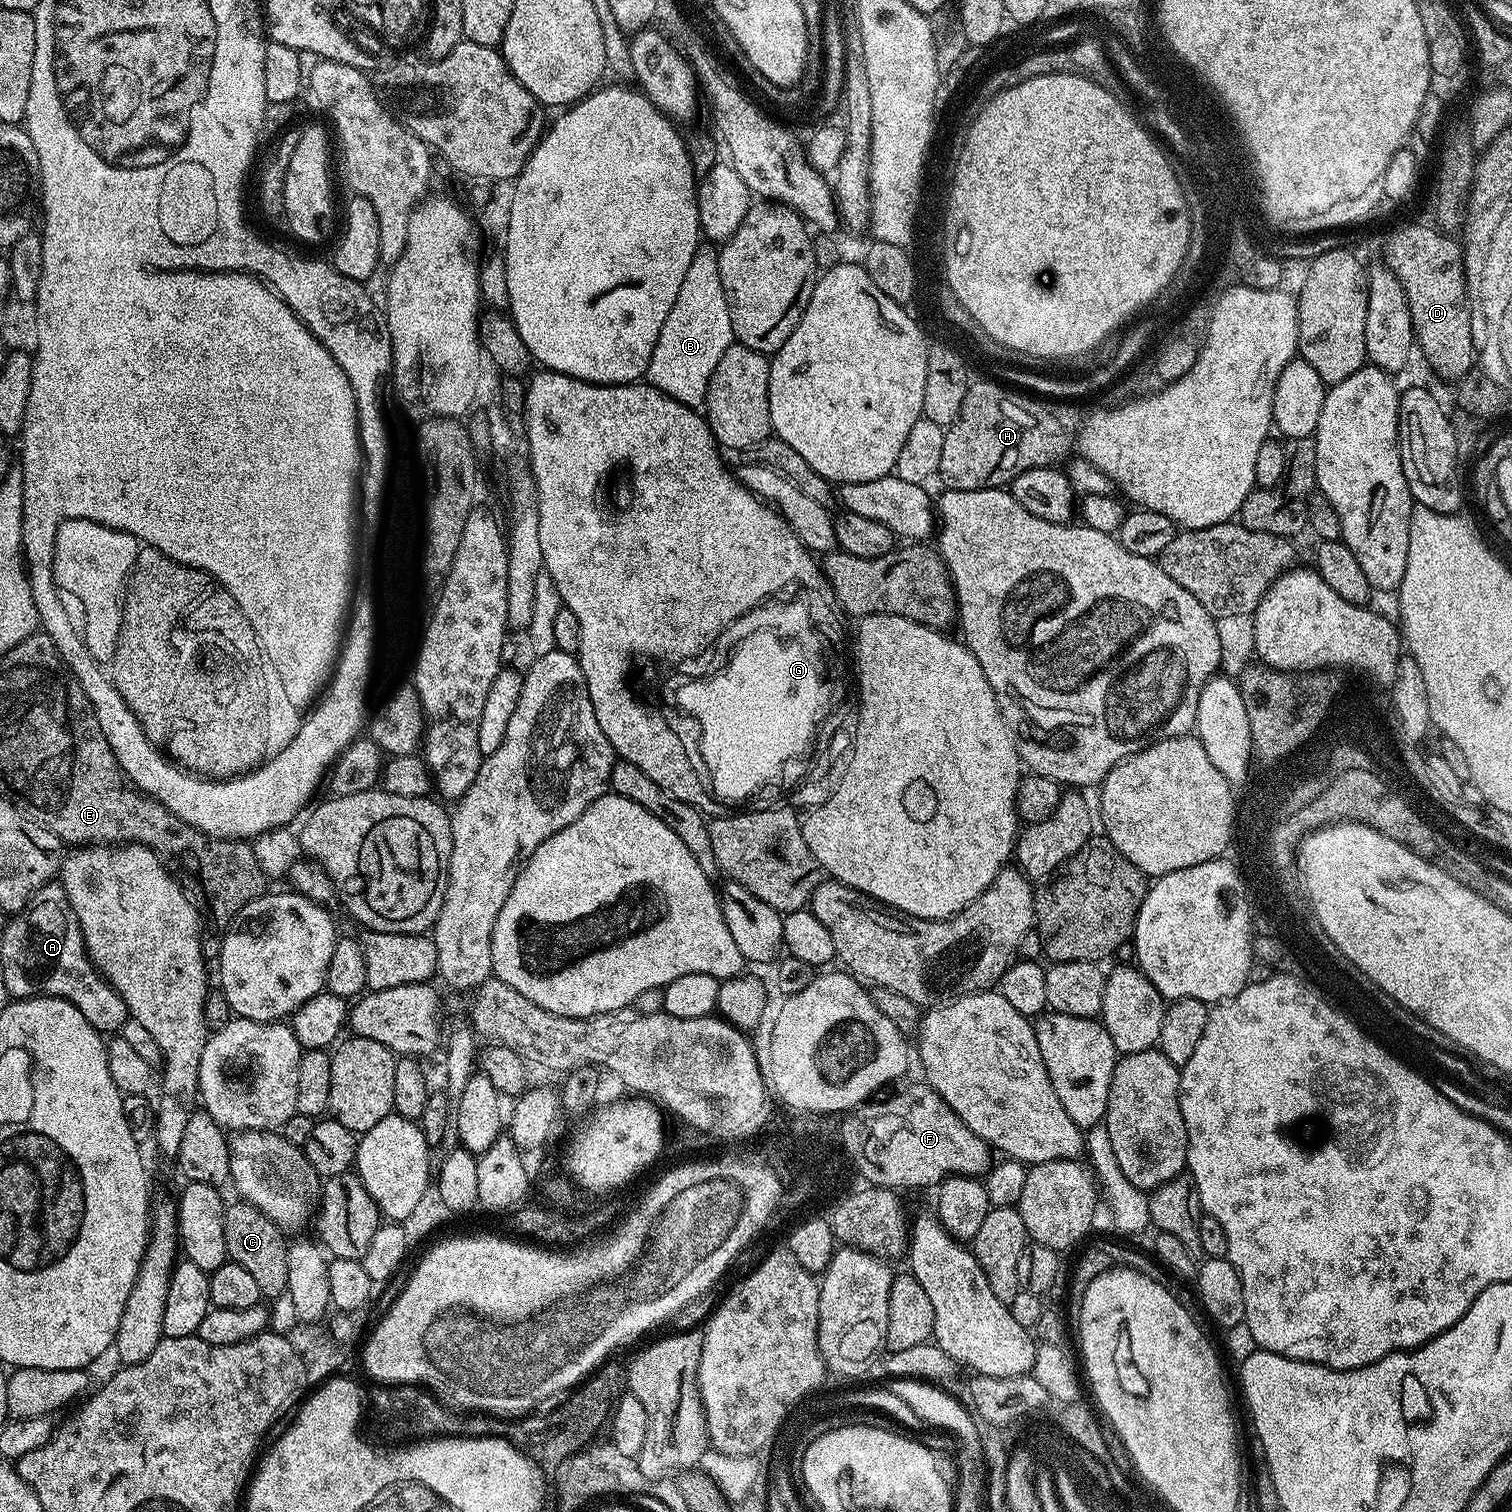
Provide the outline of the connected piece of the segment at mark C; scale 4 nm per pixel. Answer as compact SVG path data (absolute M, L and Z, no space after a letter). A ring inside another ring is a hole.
M237 1199L236 1204L229 1203L224 1210L224 1229L226 1230L226 1250L229 1261L243 1266L254 1277L261 1297L283 1297L288 1291L290 1262L285 1233L273 1220L266 1218L258 1206ZM285 1239L285 1240L284 1240Z

